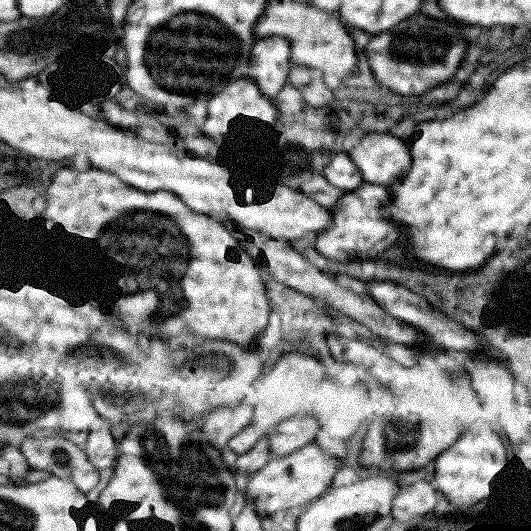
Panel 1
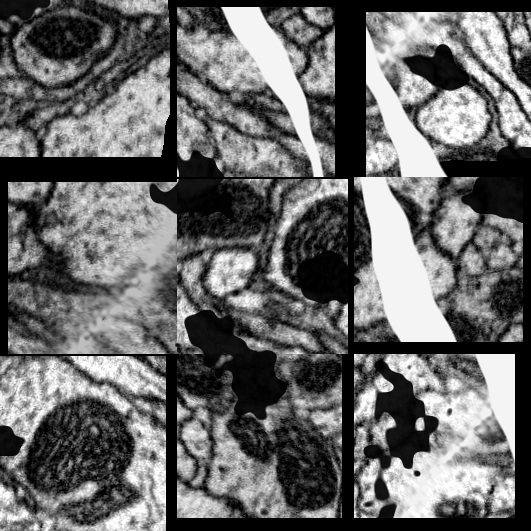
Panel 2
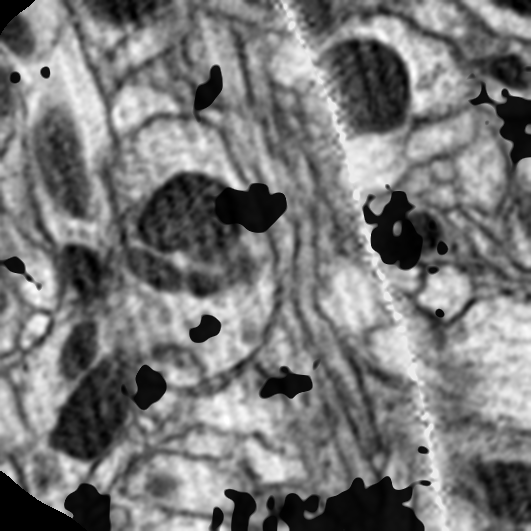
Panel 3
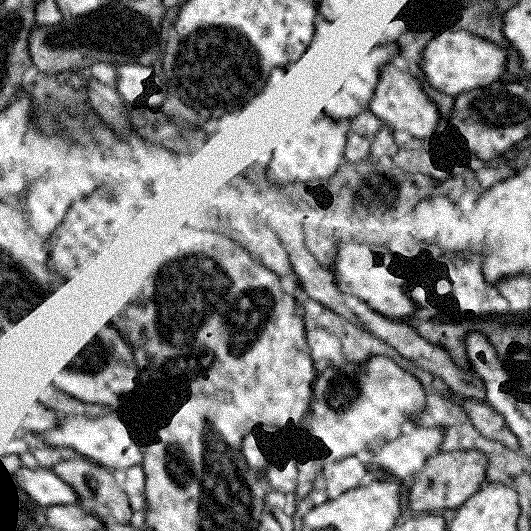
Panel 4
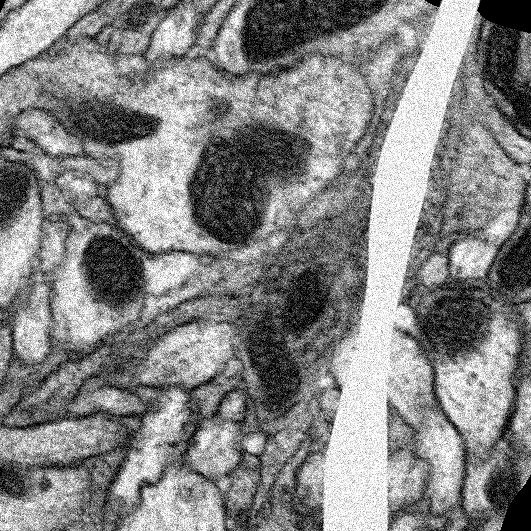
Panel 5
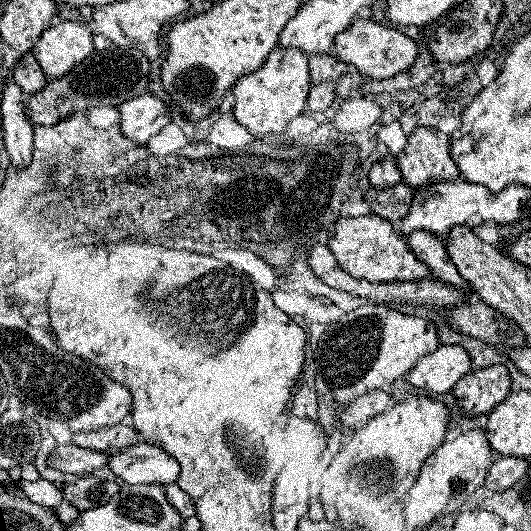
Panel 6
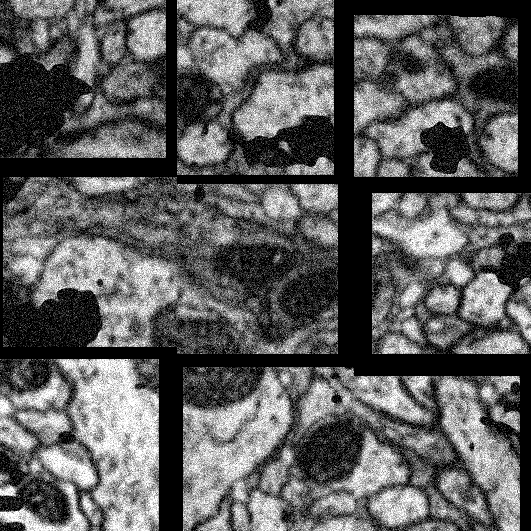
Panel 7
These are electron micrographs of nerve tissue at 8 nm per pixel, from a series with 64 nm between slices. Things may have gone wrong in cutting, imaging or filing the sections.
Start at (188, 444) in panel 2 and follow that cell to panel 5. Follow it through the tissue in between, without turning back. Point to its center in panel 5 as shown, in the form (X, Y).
(128, 42)

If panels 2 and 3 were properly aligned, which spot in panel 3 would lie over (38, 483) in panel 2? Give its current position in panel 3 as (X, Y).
(143, 226)

